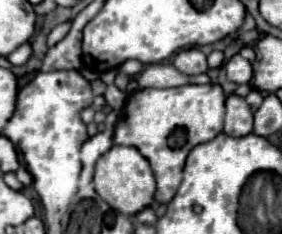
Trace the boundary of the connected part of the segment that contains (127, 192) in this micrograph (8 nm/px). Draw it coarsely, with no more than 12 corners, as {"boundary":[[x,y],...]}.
{"boundary":[[112,145],[94,189],[114,211],[152,205],[156,181],[136,147]]}

